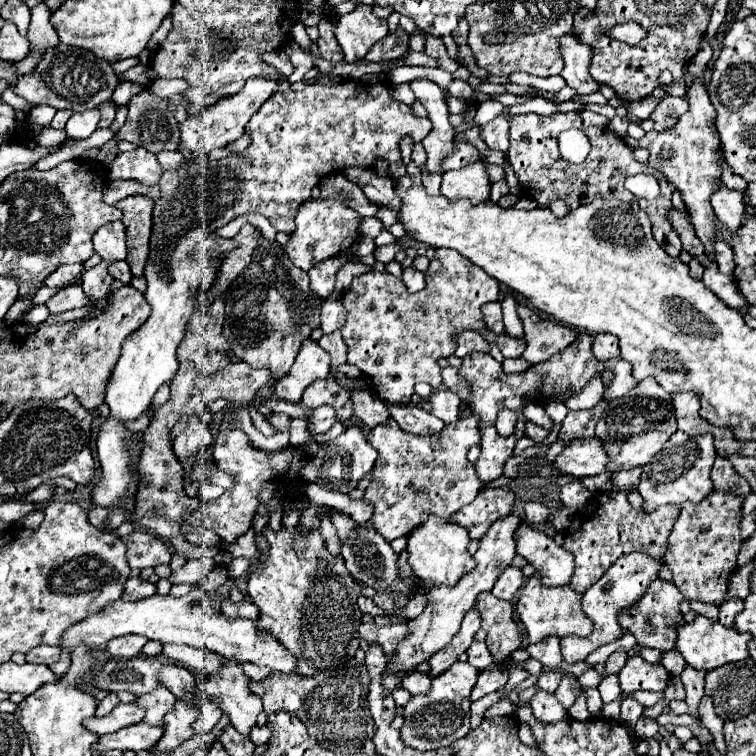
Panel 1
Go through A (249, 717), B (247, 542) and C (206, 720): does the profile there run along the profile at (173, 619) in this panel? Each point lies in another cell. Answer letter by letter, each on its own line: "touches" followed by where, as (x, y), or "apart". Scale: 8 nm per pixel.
A: touches (234, 658)
B: apart
C: apart

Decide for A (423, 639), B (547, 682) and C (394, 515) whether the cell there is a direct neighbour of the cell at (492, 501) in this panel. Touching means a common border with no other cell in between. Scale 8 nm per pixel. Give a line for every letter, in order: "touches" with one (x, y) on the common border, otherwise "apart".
A: touches (494, 523)
B: apart
C: touches (466, 503)

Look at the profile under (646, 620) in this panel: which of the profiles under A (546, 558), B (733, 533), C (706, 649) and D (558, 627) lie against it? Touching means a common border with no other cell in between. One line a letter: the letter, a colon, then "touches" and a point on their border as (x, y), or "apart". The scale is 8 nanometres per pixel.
A: apart
B: touches (678, 588)
C: touches (676, 633)
D: apart

